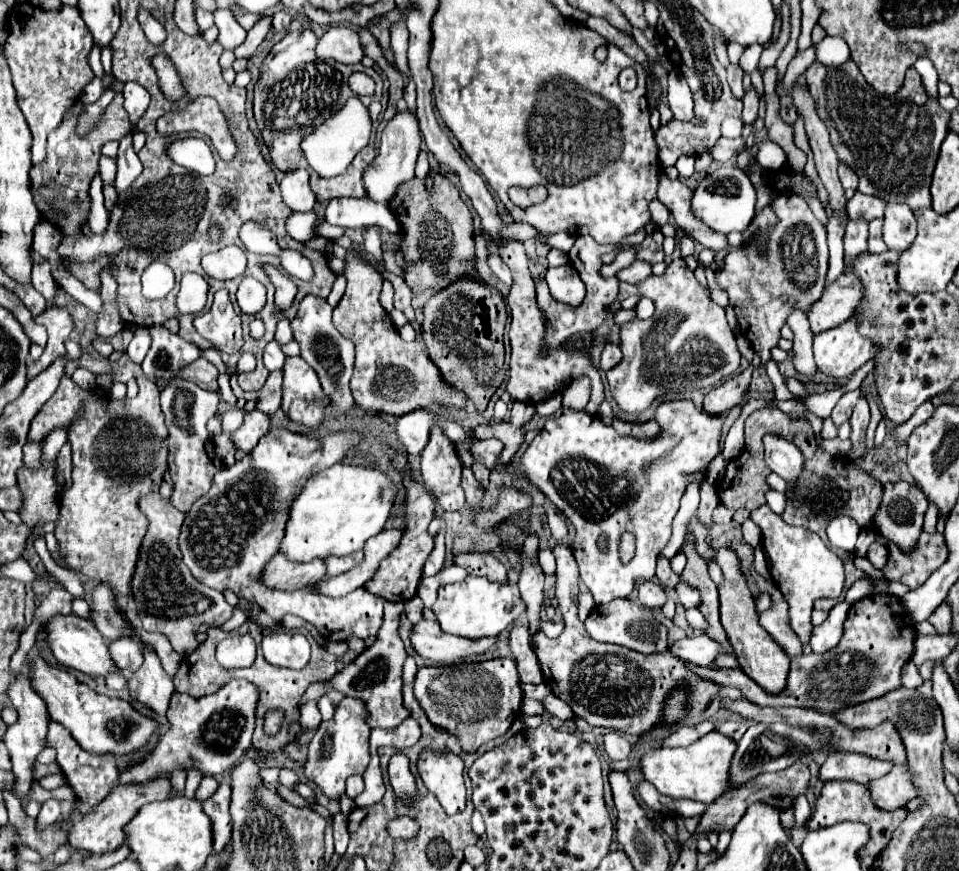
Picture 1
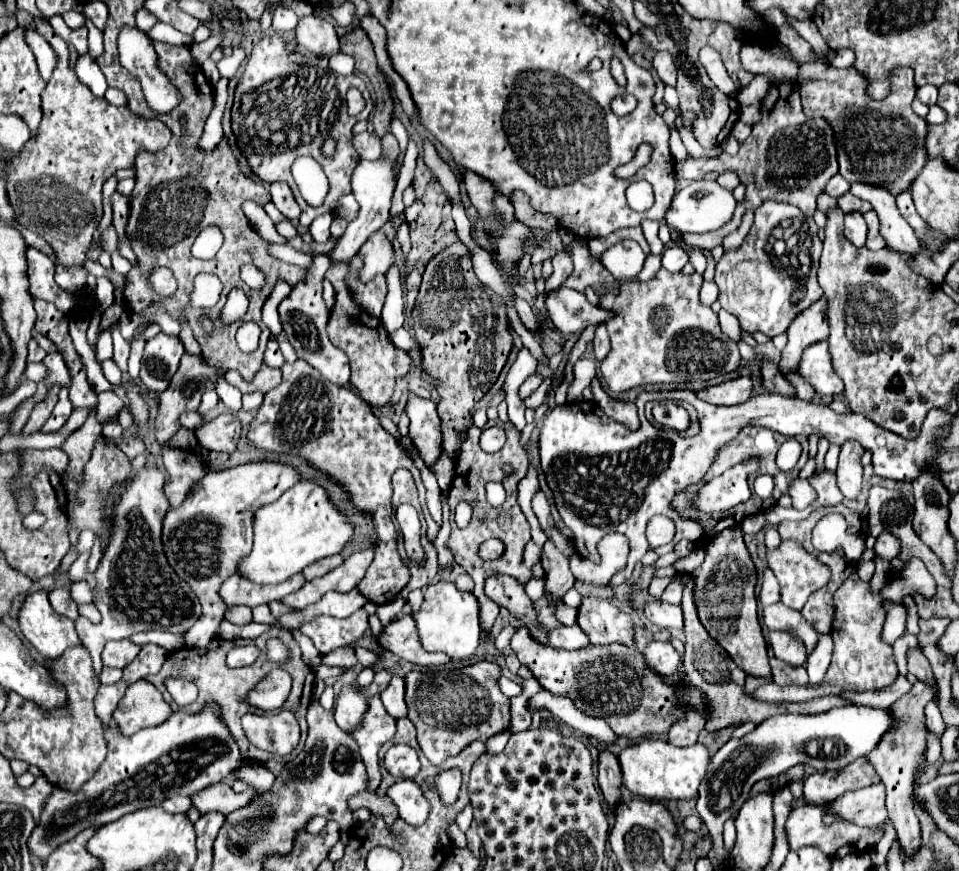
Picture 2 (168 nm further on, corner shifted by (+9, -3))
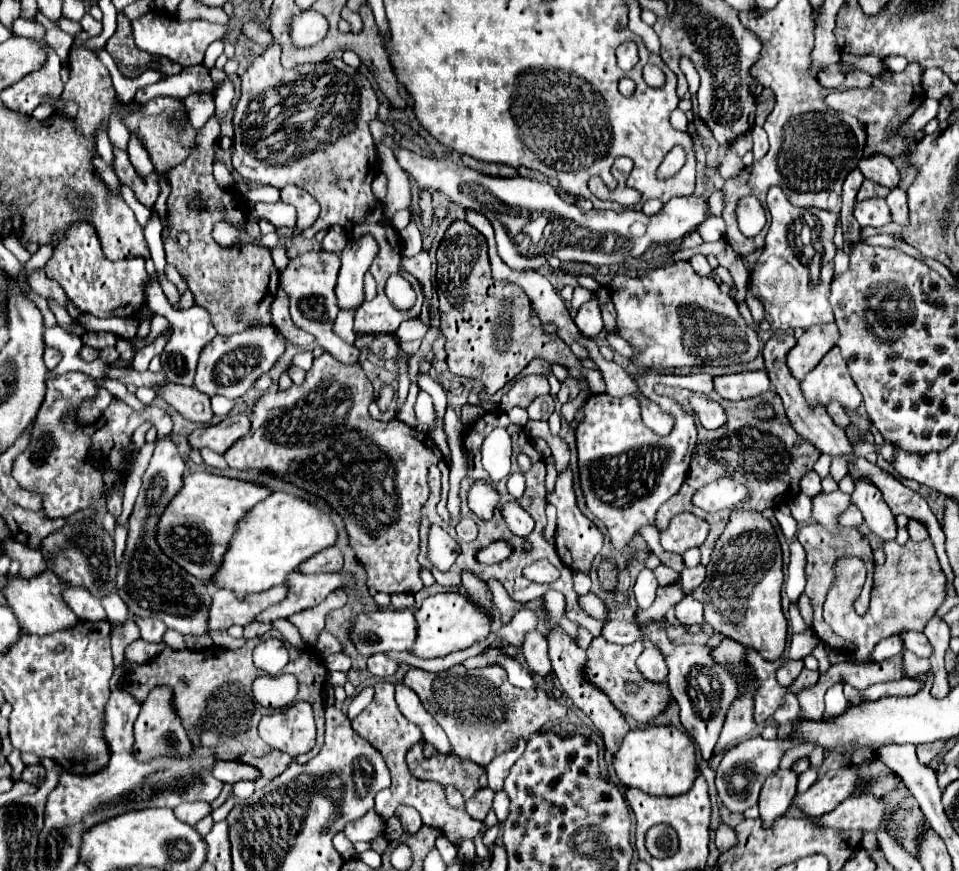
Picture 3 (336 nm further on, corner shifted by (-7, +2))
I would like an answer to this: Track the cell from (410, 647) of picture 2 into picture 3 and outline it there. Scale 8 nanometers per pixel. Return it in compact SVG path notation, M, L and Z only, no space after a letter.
M404 609L362 611L354 617L348 629L348 639L360 655L376 655L386 651L406 651L416 639L414 613Z

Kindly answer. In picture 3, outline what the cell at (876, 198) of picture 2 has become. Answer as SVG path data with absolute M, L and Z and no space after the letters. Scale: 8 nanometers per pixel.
M872 153L868 157L862 157L858 161L858 169L864 173L866 179L870 181L878 181L880 185L892 189L900 183L900 175L896 165L892 163L890 157L882 155L882 153Z

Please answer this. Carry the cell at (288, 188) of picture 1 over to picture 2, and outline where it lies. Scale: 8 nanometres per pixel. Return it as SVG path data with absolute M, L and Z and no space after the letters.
M274 182L270 186L270 196L274 206L288 218L288 220L298 220L300 218L300 206L294 200L294 194L286 182Z

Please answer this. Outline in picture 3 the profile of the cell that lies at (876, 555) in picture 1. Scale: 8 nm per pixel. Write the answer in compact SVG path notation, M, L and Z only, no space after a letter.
M910 519L910 523L908 523L908 531L910 531L910 539L914 539L914 541L924 541L924 539L928 537L928 529L926 529L926 525L920 523L920 521L916 521L916 519Z

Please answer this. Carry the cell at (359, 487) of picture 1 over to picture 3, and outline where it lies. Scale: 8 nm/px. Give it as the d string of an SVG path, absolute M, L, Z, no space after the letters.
M272 493L236 523L236 533L224 553L220 569L204 583L218 589L230 589L236 599L242 601L250 593L262 593L274 585L282 585L284 577L292 573L300 561L334 545L334 539L336 529L332 527L330 517L318 507L288 493Z

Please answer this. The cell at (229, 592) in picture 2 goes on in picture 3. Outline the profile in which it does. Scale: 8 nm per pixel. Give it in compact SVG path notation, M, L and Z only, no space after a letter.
M278 585L264 593L252 593L252 597L246 597L244 601L236 601L232 593L218 589L212 597L208 613L208 633L226 631L230 625L242 625L242 627L248 625L250 621L254 621L258 613L282 601L284 593L286 593L284 585Z

